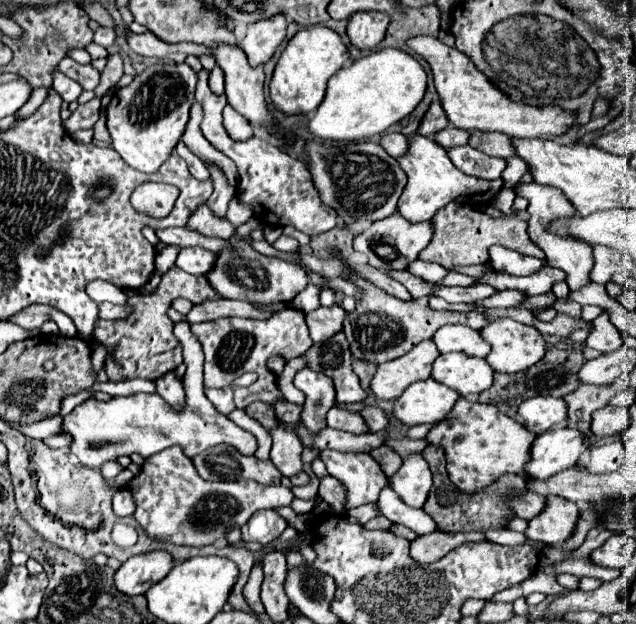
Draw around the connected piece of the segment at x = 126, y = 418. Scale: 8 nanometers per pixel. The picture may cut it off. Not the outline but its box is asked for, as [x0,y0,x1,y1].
[60,322,258,468]

